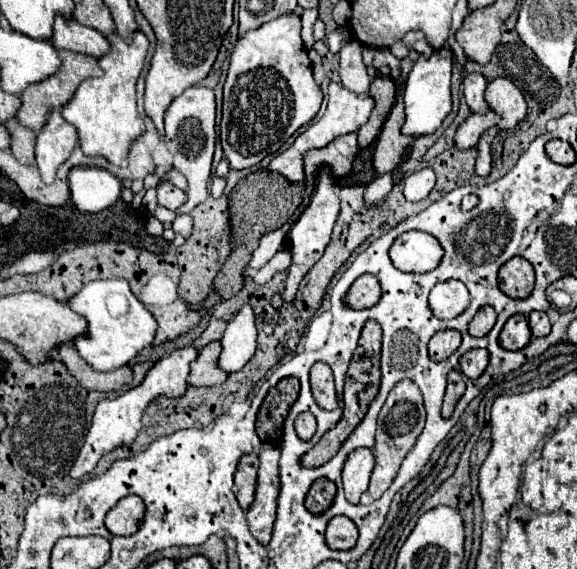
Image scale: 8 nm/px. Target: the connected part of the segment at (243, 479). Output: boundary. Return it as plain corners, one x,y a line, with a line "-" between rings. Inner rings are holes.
244,454
240,458
238,470
234,474
234,494
236,500
244,510
250,508
254,502
254,492
256,492
256,472
258,472
258,454

